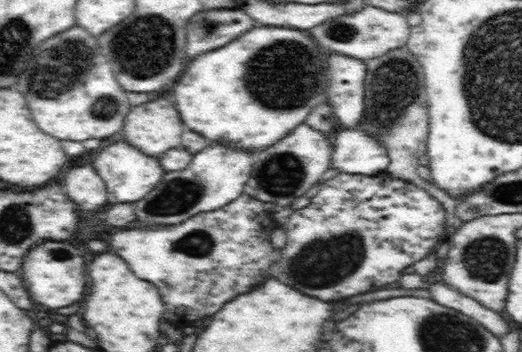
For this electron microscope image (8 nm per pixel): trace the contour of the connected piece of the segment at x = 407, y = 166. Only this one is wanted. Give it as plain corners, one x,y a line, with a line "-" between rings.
397,48
376,58
367,59
367,81
363,108
365,121
355,129
362,130
382,145
390,157
389,173
401,180
411,182
425,189
435,197
447,211
447,240
437,249
439,257
445,257
451,242
449,235
463,222
454,214
455,199
447,199
443,191
435,191
430,181
425,181
417,175
419,159
426,153
428,139
428,97
424,86
423,66
419,60
405,48

